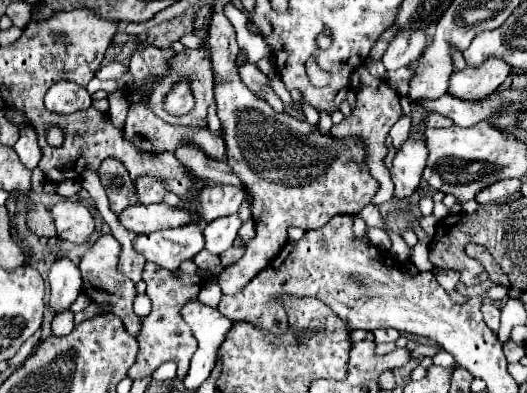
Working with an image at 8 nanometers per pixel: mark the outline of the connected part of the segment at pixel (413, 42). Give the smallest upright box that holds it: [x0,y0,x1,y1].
[382,30,426,70]

